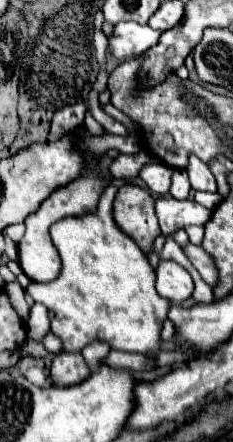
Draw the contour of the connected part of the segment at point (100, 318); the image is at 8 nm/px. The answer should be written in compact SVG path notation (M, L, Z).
M110 186L102 192L98 200L96 212L84 214L84 216L72 216L62 218L50 228L50 236L54 246L58 248L58 254L62 258L62 270L56 280L46 284L30 284L28 294L34 298L34 302L42 302L48 306L54 314L50 320L50 328L56 336L62 338L64 350L78 352L92 340L106 340L112 348L124 350L124 352L156 352L160 344L160 328L166 320L166 312L172 306L172 302L164 300L156 288L154 288L154 270L150 262L146 260L144 252L138 248L138 244L124 234L114 216L112 216L112 202L116 196L116 188Z

